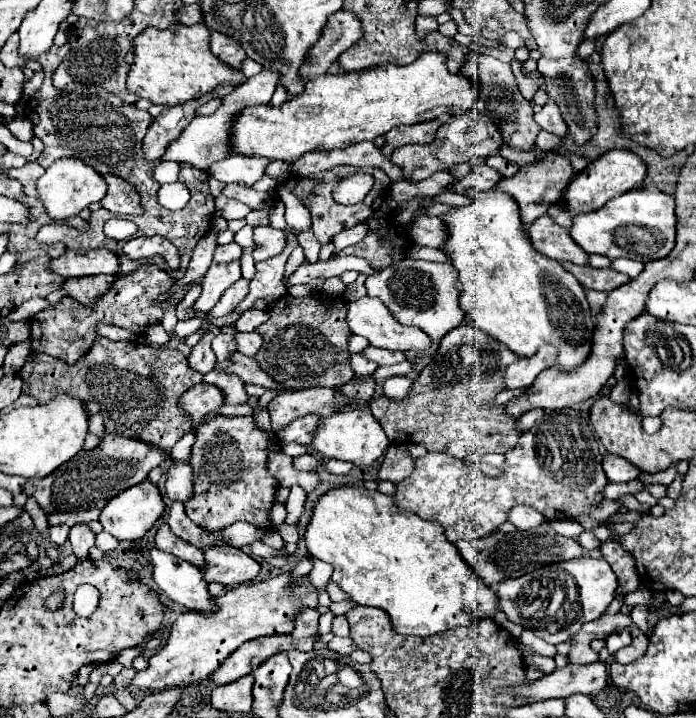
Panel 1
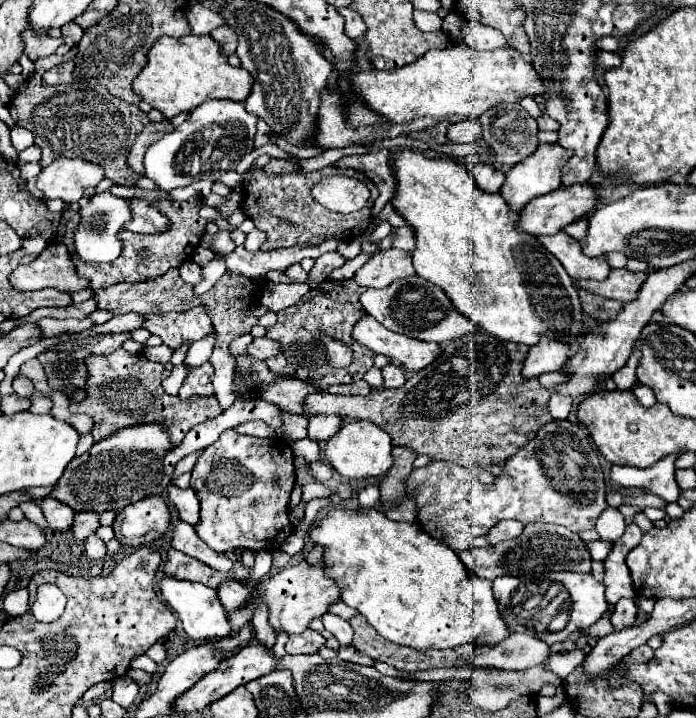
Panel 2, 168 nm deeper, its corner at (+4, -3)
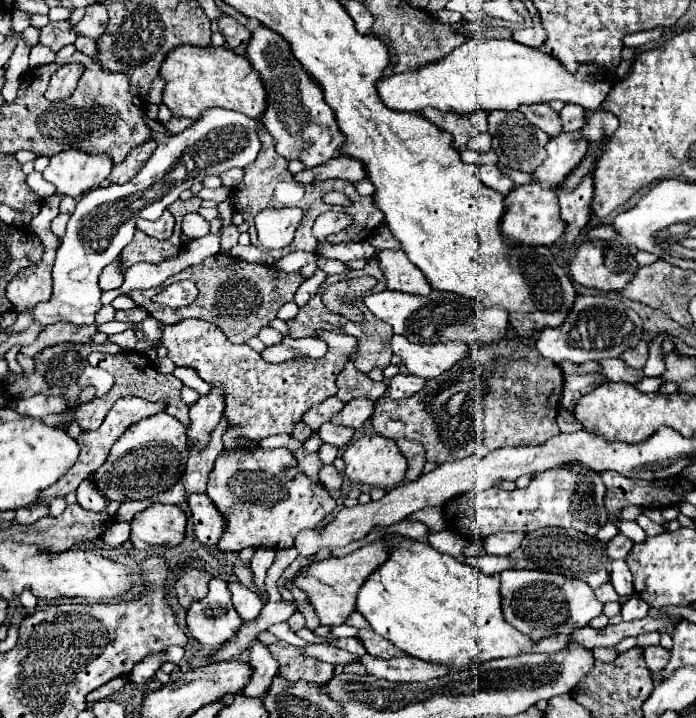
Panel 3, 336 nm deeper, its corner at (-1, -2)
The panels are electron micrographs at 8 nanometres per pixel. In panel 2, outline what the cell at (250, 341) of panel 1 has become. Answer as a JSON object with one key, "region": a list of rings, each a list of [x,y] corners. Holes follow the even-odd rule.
{"region":[[[258,337],[254,339],[248,347],[246,347],[246,353],[250,357],[258,357],[258,359],[266,359],[266,357],[272,357],[278,353],[278,343],[268,339],[268,337]]]}

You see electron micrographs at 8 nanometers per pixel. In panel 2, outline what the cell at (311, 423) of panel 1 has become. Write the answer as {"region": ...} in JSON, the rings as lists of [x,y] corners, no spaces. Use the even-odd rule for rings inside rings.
{"region":[[[314,415],[314,417],[310,417],[308,439],[324,443],[340,429],[340,425],[342,425],[342,417],[338,417],[338,415]]]}

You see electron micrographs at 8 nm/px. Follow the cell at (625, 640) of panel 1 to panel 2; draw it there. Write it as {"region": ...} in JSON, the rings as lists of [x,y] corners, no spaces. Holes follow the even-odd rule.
{"region":[[[620,599],[614,607],[614,613],[610,617],[614,631],[622,631],[628,629],[632,625],[636,625],[636,617],[638,617],[638,607],[632,599]]]}

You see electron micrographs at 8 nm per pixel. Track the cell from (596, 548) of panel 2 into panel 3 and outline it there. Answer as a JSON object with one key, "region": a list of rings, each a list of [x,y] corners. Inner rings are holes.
{"region":[[[617,532],[617,536],[615,536],[613,540],[609,540],[609,542],[607,542],[609,558],[611,558],[611,560],[625,558],[625,556],[627,556],[627,552],[631,550],[631,546],[633,546],[633,542],[631,542],[627,536],[623,536],[621,532]]]}

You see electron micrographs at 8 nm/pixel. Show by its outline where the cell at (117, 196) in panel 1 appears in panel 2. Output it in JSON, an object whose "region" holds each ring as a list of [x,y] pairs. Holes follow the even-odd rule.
{"region":[[[134,197],[130,199],[130,213],[132,213],[132,221],[126,223],[126,229],[130,229],[130,231],[158,233],[170,225],[162,213],[152,209],[150,203],[142,201],[142,199],[134,199]]]}

